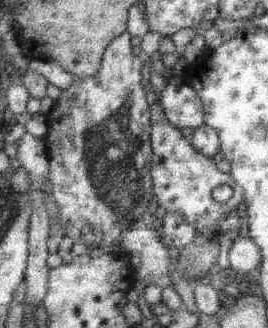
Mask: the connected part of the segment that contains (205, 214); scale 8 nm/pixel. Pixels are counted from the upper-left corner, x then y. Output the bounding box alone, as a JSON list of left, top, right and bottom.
[151,102,245,229]

